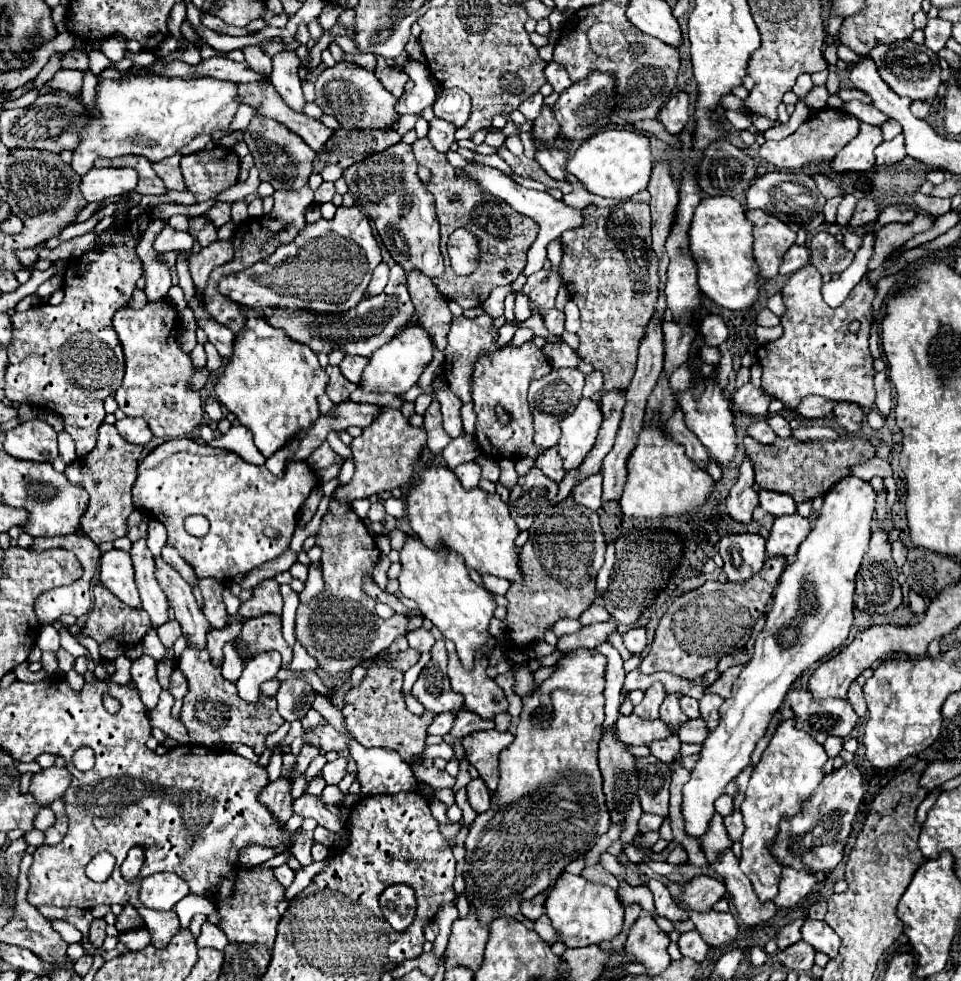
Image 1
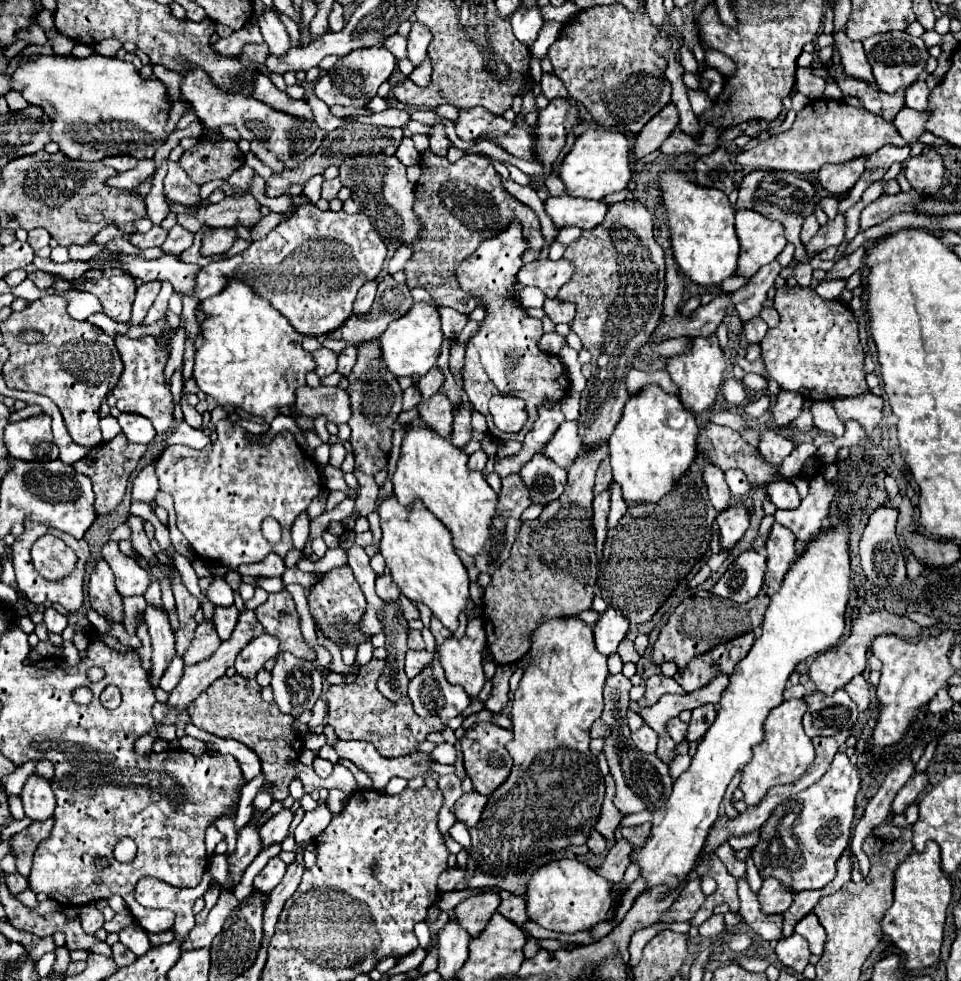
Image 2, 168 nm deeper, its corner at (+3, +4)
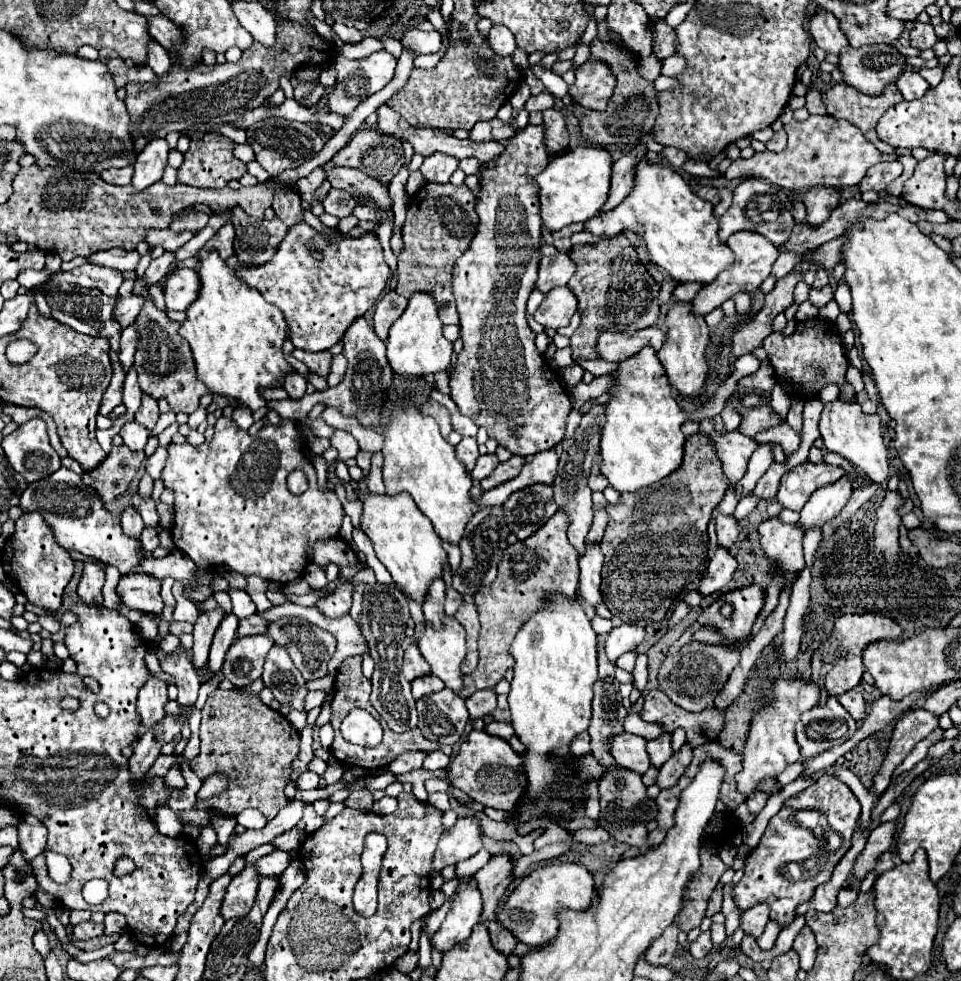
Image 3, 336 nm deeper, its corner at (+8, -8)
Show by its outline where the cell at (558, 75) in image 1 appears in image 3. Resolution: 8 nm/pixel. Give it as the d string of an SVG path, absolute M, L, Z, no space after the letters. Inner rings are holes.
M548 108L542 112L544 114L544 146L548 150L550 156L562 154L568 150L568 130L564 124L564 116L562 112L558 112L556 108Z

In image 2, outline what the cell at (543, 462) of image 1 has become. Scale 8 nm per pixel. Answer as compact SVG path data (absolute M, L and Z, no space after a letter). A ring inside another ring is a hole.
M537 454L521 468L521 478L531 490L531 498L535 504L547 506L551 500L563 494L567 482L567 470L559 468L555 462L547 460L543 454Z

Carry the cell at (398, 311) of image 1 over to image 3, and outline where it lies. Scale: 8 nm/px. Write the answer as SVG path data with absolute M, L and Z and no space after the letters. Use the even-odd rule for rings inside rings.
M388 292L382 296L382 300L376 304L376 312L374 312L374 330L378 334L378 338L382 342L386 342L388 338L388 330L392 326L392 322L396 318L400 318L400 314L406 310L408 300L402 298L396 292Z

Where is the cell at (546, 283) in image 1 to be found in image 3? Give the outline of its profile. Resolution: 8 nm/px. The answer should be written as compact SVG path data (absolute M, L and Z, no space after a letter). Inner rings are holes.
M558 252L556 256L544 256L540 260L540 270L538 270L538 282L536 288L548 294L556 286L568 284L572 274L576 272L576 264L570 260L568 254Z

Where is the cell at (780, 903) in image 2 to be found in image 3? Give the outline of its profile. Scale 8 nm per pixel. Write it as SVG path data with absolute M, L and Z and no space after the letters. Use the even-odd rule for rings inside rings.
M756 904L754 908L740 914L740 928L744 930L744 934L758 938L764 932L764 926L766 926L768 920L770 918L768 918L766 904Z

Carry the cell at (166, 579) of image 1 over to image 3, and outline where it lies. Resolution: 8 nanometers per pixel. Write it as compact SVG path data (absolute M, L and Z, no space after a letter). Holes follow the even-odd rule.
M128 506L128 508L122 512L122 530L124 530L126 536L130 536L130 538L138 538L140 532L144 530L142 516L138 516L138 510L136 510L134 506Z

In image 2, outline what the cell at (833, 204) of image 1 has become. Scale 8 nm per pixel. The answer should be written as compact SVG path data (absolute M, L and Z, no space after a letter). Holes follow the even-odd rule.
M817 216L807 218L807 220L805 220L805 224L803 224L803 230L801 230L801 242L803 242L803 244L807 244L807 242L817 234L817 230L819 230Z

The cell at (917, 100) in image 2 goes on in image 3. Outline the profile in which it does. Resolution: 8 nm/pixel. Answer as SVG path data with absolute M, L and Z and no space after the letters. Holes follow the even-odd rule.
M906 68L906 72L902 72L902 76L898 76L896 80L898 90L902 92L904 100L916 100L922 98L926 94L926 90L930 88L930 84L920 76L920 72L916 72L914 68Z

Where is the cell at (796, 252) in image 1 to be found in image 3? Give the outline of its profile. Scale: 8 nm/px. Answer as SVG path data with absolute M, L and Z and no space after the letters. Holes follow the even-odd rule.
M654 326L644 328L642 332L604 332L598 338L596 352L598 352L600 360L620 362L620 360L626 360L628 356L636 354L638 350L642 350L646 344L660 350L664 340L666 340L666 332L662 332Z

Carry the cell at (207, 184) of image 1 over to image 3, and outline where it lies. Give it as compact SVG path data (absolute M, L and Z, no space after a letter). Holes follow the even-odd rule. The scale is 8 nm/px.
M206 134L190 142L184 164L178 170L178 182L196 188L226 188L230 180L238 180L248 172L246 164L234 156L234 142L222 134Z

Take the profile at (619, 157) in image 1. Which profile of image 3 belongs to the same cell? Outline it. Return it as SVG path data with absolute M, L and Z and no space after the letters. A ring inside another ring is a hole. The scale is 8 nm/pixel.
M578 146L574 150L564 152L562 156L554 156L548 166L534 178L540 186L540 216L544 228L548 232L558 232L560 228L572 222L586 222L598 214L604 206L610 190L610 172L612 158L602 148L584 148Z

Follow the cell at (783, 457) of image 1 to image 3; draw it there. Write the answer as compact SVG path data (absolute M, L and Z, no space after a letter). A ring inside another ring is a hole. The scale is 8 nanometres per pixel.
M692 434L684 444L684 462L676 472L638 492L620 494L618 504L606 504L608 526L602 538L602 596L620 622L650 626L666 618L682 594L700 582L708 564L706 526L728 482L710 440Z

